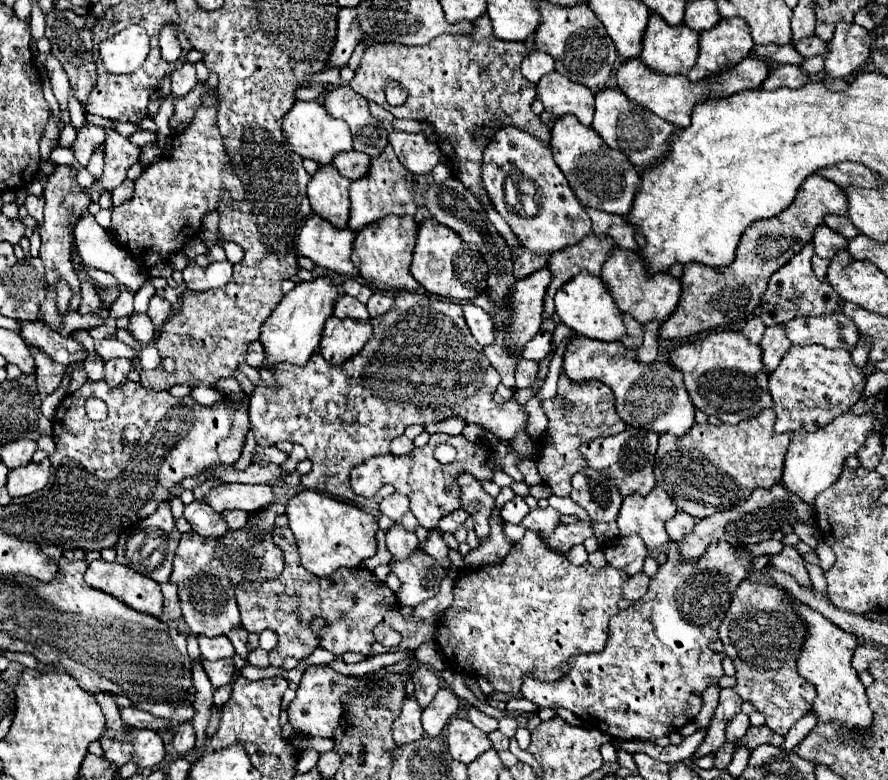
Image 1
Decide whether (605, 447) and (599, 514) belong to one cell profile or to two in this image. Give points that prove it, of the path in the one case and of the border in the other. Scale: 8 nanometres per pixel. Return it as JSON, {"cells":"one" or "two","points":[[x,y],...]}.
{"cells":"two","points":[[588,467],[595,468],[596,470],[602,472],[604,476],[611,478],[612,482],[616,484],[616,486],[618,486],[619,491],[625,497]]}

